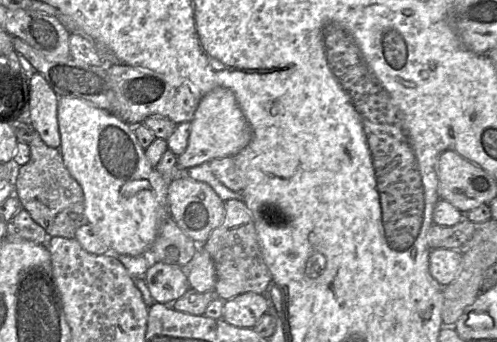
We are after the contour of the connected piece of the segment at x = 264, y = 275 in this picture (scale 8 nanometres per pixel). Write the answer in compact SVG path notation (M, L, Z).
M236 199L224 202L224 209L225 217L222 223L211 232L207 241L200 245L214 262L214 291L223 301L247 292L264 294L272 283L272 278L261 253L252 214L243 201Z

